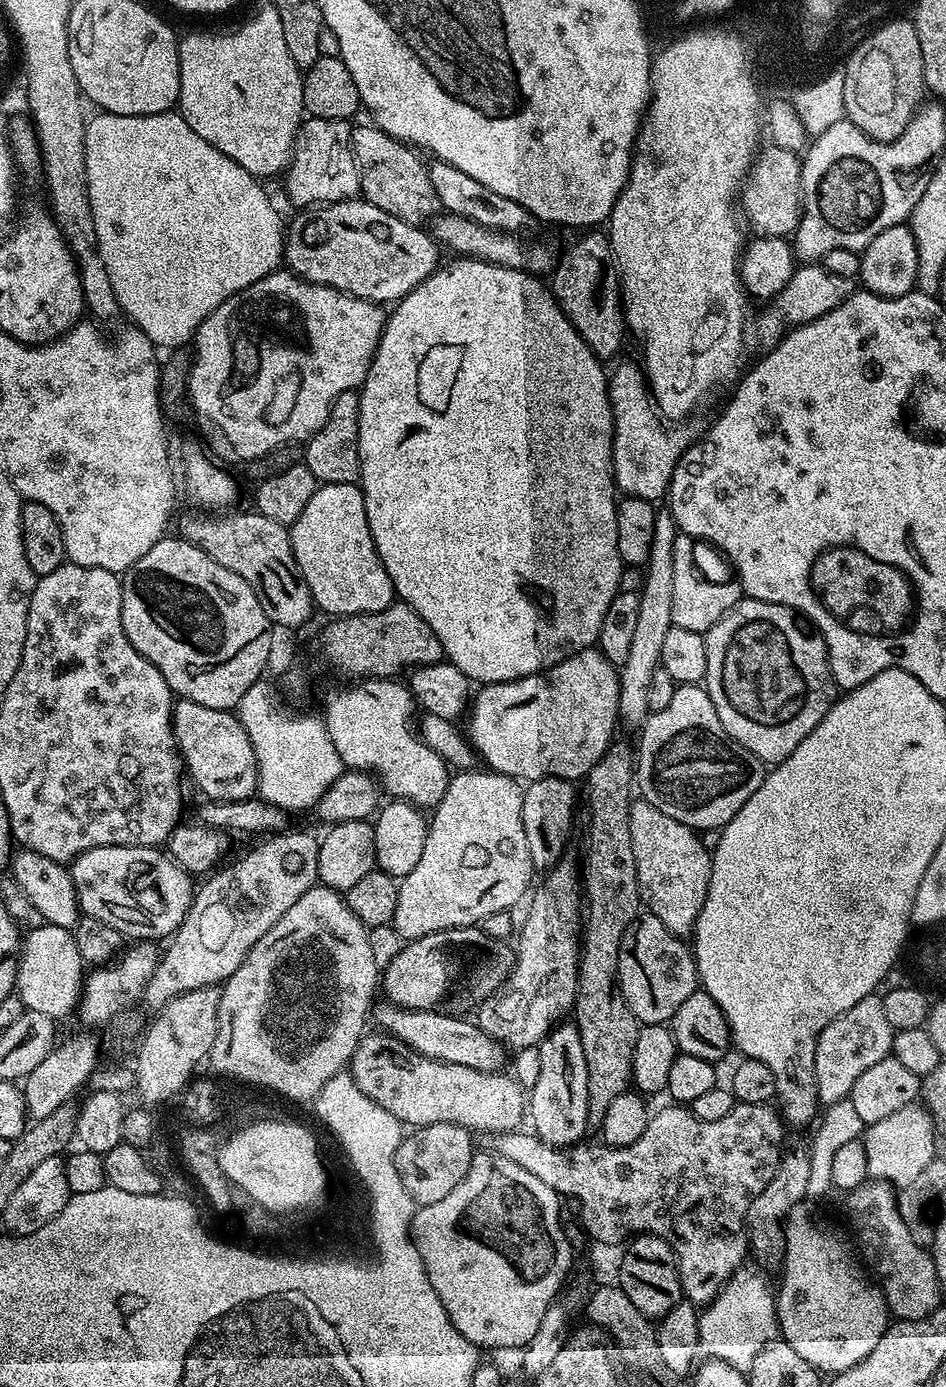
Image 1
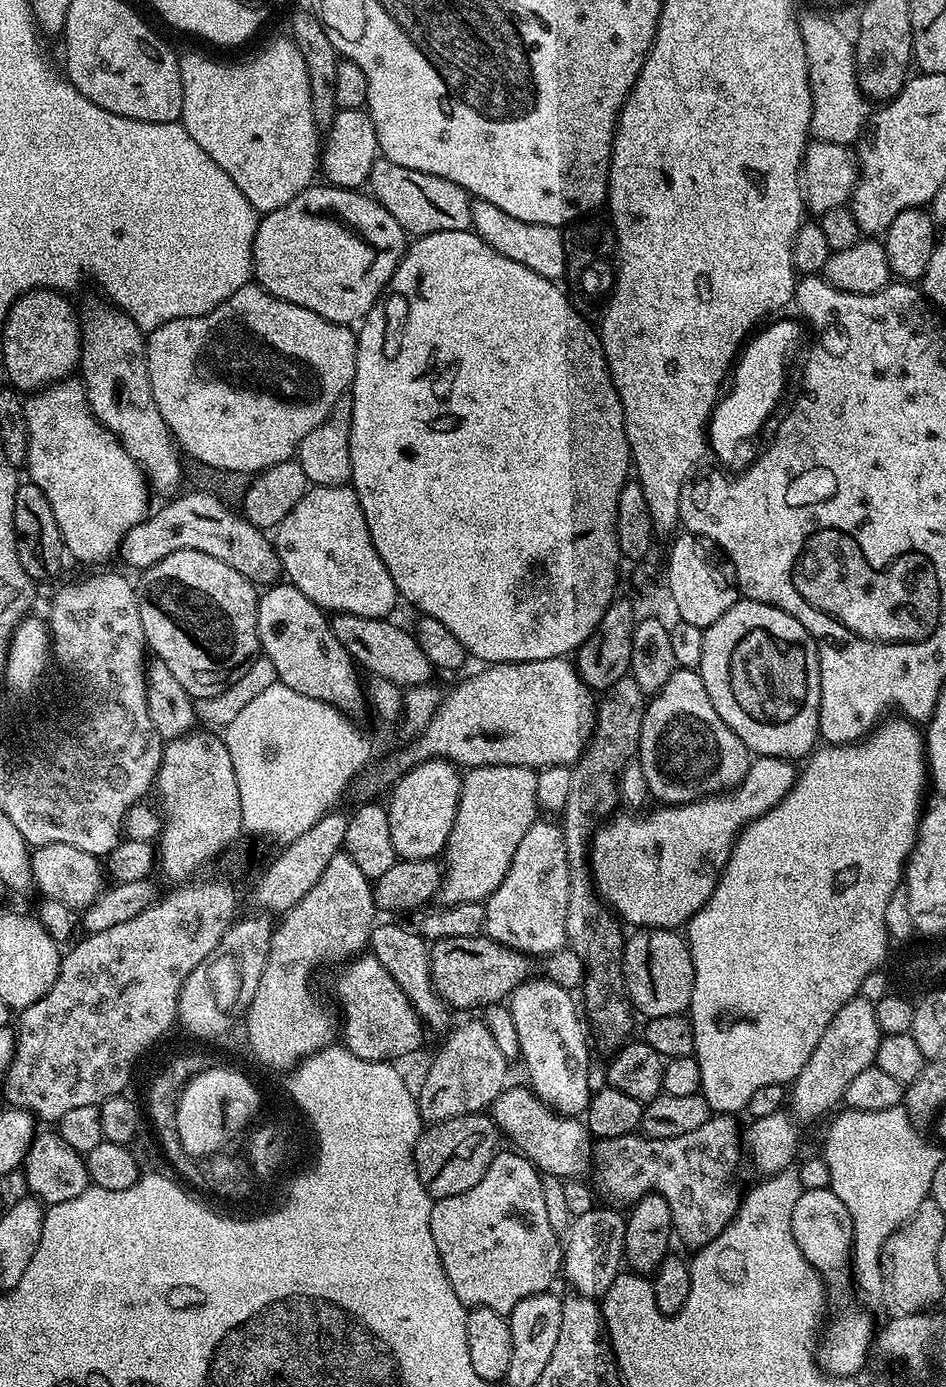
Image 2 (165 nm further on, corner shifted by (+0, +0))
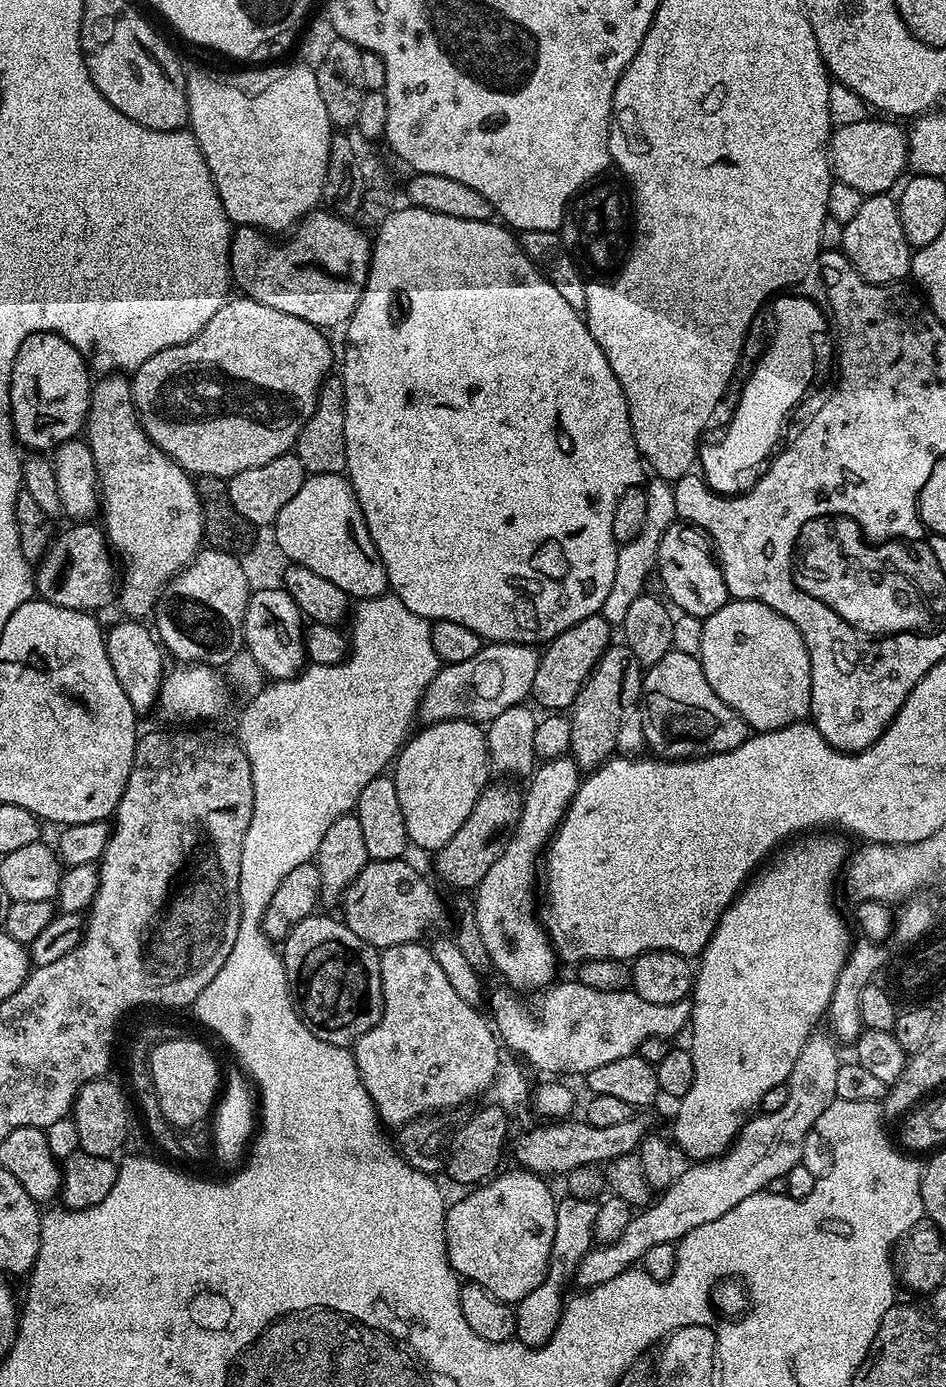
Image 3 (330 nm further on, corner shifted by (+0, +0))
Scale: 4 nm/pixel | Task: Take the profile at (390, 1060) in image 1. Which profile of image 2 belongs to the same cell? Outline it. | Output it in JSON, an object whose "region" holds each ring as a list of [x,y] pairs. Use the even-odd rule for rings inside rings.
{"region":[[[505,1087],[499,1098],[490,1106],[490,1115],[497,1129],[503,1135],[505,1132],[516,1143],[513,1144],[515,1151],[524,1155],[536,1167],[537,1172],[545,1177],[583,1177],[589,1171],[594,1147],[587,1123],[575,1116],[561,1116],[553,1112],[547,1104],[537,1100],[531,1087],[523,1087]]]}

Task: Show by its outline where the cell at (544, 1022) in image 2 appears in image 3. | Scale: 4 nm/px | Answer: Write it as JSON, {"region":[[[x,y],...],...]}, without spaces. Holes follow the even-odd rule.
{"region":[[[571,755],[537,763],[532,775],[527,777],[528,789],[525,787],[522,792],[524,805],[520,821],[512,829],[498,862],[490,866],[486,878],[482,878],[474,890],[478,929],[492,959],[492,967],[504,975],[505,985],[525,993],[543,990],[557,979],[558,957],[538,919],[538,900],[532,897],[532,891],[538,888],[538,865],[548,842],[556,835],[556,827],[564,821],[581,779],[582,770]]]}

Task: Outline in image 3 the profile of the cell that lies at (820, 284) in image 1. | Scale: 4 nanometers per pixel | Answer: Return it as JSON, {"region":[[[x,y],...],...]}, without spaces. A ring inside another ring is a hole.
{"region":[[[891,195],[869,196],[864,199],[862,210],[858,210],[855,218],[850,218],[850,222],[844,225],[840,248],[858,270],[861,280],[866,280],[869,284],[896,286],[904,282],[904,279],[909,279],[914,249],[902,230],[899,203]]]}

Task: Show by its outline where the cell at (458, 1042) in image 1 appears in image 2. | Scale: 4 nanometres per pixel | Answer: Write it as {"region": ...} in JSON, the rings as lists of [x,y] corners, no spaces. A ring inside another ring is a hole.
{"region":[[[361,954],[351,957],[341,968],[344,969],[336,976],[336,1000],[340,1003],[338,1020],[342,1025],[343,1047],[358,1054],[358,1058],[363,1060],[385,1062],[396,1062],[399,1061],[399,1056],[404,1056],[407,1052],[418,1051],[424,1044],[426,1025],[406,998],[406,994],[402,994],[402,986],[398,986],[398,982],[394,982],[394,978],[390,978],[386,966],[382,966],[382,962],[378,962],[378,958],[374,958],[370,954]]]}

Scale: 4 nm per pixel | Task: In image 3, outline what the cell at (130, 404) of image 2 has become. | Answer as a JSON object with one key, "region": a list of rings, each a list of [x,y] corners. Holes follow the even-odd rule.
{"region":[[[124,374],[95,381],[88,407],[86,443],[96,467],[104,535],[122,565],[118,604],[124,607],[125,617],[151,617],[164,587],[191,564],[205,543],[204,515],[193,477],[145,434],[132,400],[129,377]]]}

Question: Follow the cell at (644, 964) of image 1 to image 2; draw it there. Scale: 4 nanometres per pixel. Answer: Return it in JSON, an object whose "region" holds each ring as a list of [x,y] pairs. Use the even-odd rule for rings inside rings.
{"region":[[[671,928],[633,931],[624,942],[624,987],[633,1009],[644,1018],[687,1013],[694,990],[694,962],[687,939]]]}

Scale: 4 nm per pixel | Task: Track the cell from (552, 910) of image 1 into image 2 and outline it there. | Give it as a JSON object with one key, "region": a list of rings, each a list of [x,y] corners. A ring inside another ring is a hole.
{"region":[[[483,1019],[460,1024],[436,1052],[424,1081],[418,1088],[420,1118],[425,1125],[441,1124],[459,1116],[480,1114],[496,1101],[506,1087],[504,1075],[510,1061],[502,1058]]]}

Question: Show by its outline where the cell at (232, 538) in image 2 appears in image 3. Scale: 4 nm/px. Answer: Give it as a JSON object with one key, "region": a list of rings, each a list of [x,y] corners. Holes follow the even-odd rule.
{"region":[[[92,522],[73,523],[76,524],[73,528],[66,529],[61,536],[59,533],[53,539],[48,553],[35,565],[34,588],[41,600],[96,614],[99,608],[117,599],[118,568],[103,527],[99,523],[88,523]]]}

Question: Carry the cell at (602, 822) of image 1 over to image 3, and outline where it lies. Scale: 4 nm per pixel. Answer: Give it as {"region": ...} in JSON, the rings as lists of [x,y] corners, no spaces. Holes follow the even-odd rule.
{"region":[[[623,642],[609,644],[586,682],[578,690],[578,698],[574,698],[570,709],[570,755],[576,761],[577,767],[581,770],[598,768],[617,751],[620,716],[626,706],[635,705],[641,696],[642,666],[638,658],[634,658],[634,654]]]}

